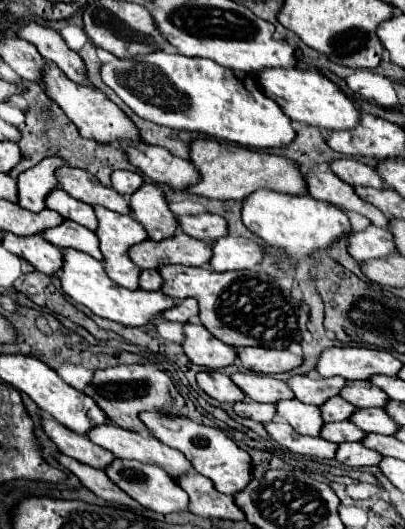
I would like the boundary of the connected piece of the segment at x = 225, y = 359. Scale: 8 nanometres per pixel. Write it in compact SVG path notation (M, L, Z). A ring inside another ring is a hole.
M184 323L182 329L186 335L182 347L194 365L218 371L236 361L238 349L216 339L202 323Z

